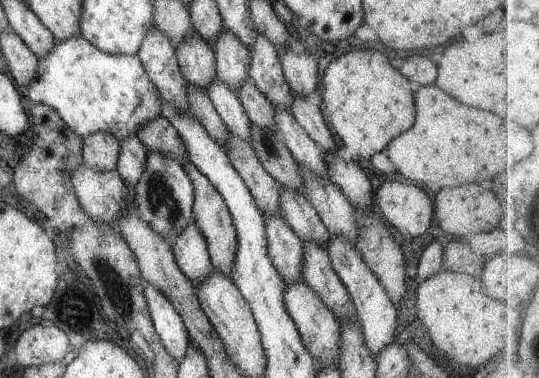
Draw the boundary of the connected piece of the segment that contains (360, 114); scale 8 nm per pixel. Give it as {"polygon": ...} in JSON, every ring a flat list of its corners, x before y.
{"polygon":[[377,50,346,51,329,63,322,75,316,99,324,106,321,109,324,121,339,145,339,150,349,157,370,159,375,153,384,152,392,139,408,131,414,123,415,99,412,85,390,62,386,54]]}

